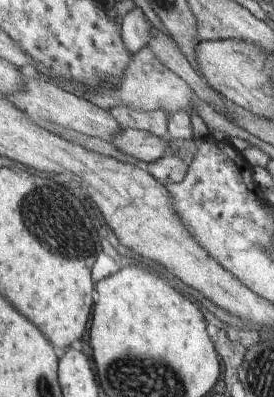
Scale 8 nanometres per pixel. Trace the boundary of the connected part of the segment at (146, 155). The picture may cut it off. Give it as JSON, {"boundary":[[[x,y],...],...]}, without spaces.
{"boundary":[[[123,128],[112,137],[113,145],[123,153],[150,164],[165,156],[167,137],[157,137],[145,130]]]}

